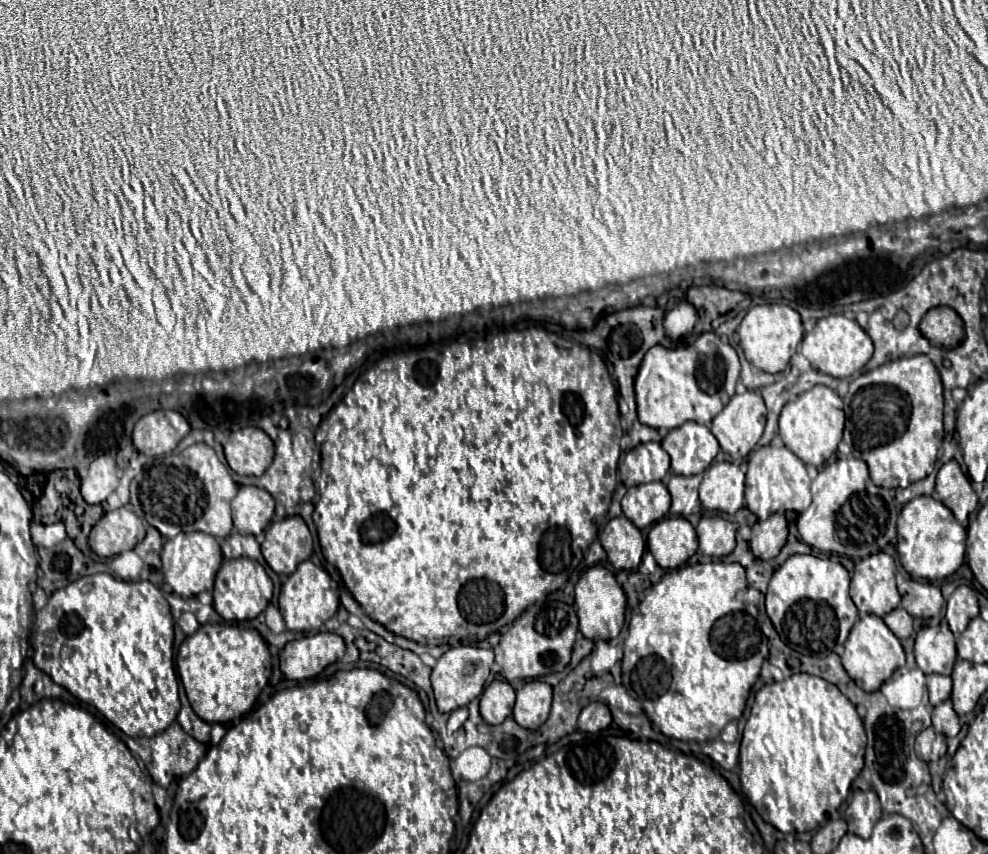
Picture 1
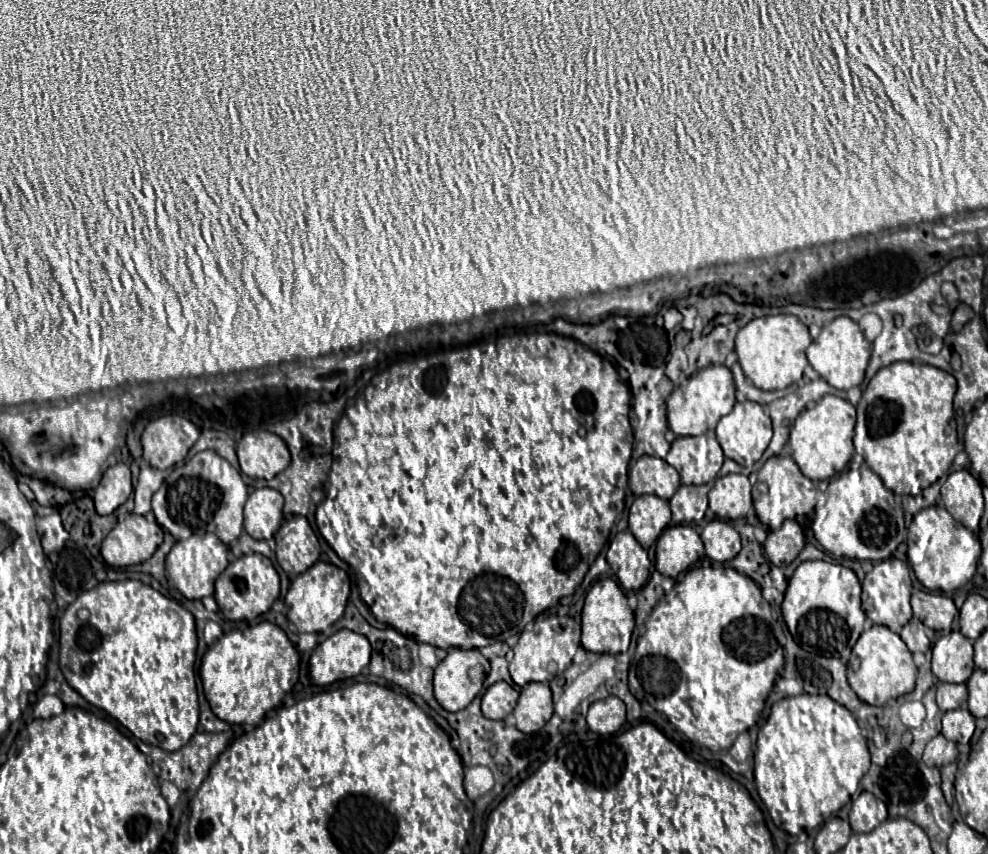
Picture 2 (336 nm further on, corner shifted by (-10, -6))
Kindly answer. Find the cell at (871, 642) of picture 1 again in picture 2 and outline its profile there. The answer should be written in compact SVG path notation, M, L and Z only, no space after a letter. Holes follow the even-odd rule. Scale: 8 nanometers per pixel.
M872 625L868 631L864 631L860 635L852 653L860 659L860 665L856 671L852 667L848 667L848 685L854 689L854 693L860 697L860 701L864 701L866 705L882 707L888 699L898 699L898 697L914 691L916 665L912 661L912 653L904 645L904 641L896 633L892 633L888 627Z

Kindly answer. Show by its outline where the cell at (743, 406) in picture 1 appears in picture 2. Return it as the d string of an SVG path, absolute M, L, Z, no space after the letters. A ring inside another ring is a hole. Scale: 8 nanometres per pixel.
M742 401L742 403L736 403L734 409L718 421L716 439L728 459L740 463L742 467L752 467L762 457L762 453L766 451L772 439L772 421L766 415L762 405L754 401Z

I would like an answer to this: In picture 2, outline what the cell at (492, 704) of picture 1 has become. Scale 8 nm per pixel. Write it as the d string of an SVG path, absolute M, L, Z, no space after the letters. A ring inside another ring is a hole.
M498 681L486 689L482 695L482 713L488 719L504 719L510 715L518 701L518 691L506 681Z

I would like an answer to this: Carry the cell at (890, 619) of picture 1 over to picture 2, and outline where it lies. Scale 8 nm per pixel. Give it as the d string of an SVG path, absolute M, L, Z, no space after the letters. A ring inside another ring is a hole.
M912 617L912 619L904 625L904 629L900 631L900 637L902 637L902 641L906 643L906 647L908 647L912 653L916 653L916 651L926 653L926 651L930 649L930 639L926 637L924 625L922 625L922 621L920 621L918 617Z

